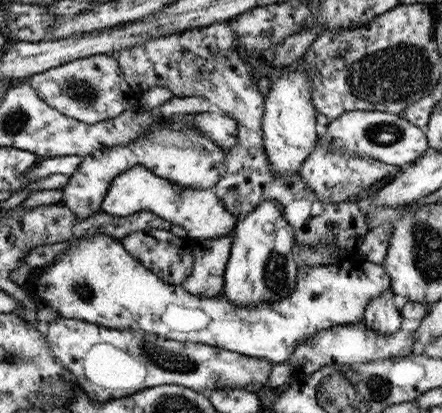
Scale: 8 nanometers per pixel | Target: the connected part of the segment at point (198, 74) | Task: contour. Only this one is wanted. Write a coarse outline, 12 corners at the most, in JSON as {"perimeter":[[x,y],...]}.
{"perimeter":[[220,21],[114,51],[131,92],[163,86],[264,150],[265,96]]}

